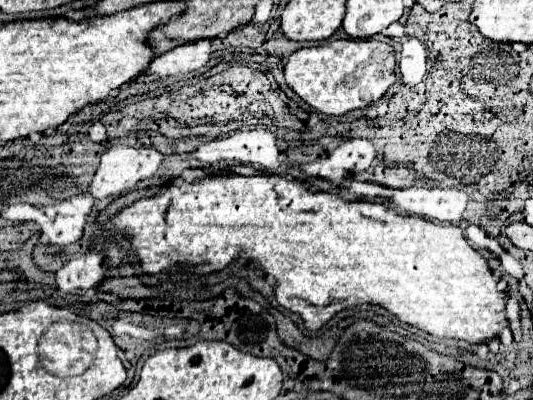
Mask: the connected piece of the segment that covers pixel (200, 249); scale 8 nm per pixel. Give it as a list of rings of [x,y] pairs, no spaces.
[[[220,175],[220,177],[210,177],[204,181],[194,181],[186,183],[182,179],[174,179],[166,189],[156,193],[154,197],[138,199],[130,207],[122,209],[108,225],[108,229],[118,229],[124,231],[126,235],[132,237],[134,245],[134,255],[142,263],[144,273],[154,273],[158,275],[162,269],[176,265],[176,263],[190,263],[196,265],[202,273],[212,273],[224,269],[232,259],[241,259],[243,262],[256,261],[266,275],[272,275],[276,279],[276,299],[282,307],[298,313],[304,319],[304,325],[308,331],[318,331],[328,319],[332,319],[338,311],[354,307],[358,303],[376,303],[386,307],[390,313],[394,313],[402,323],[410,323],[416,329],[422,329],[426,333],[432,333],[434,337],[456,337],[464,339],[468,343],[486,343],[488,339],[496,337],[500,333],[500,327],[508,323],[506,319],[506,301],[504,293],[496,287],[496,279],[486,263],[486,259],[468,245],[468,241],[462,235],[462,229],[458,225],[442,225],[442,223],[432,223],[430,219],[418,217],[418,215],[398,215],[395,209],[387,208],[381,203],[368,201],[346,201],[339,194],[329,192],[312,192],[306,187],[302,187],[300,181],[292,179],[286,181],[282,175],[258,175],[258,177],[242,177],[242,175]]]

